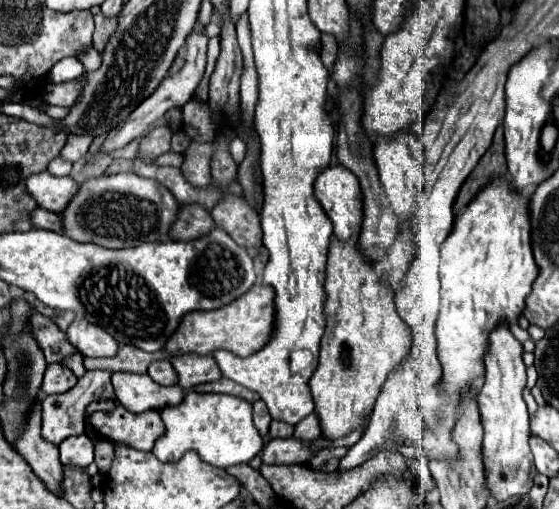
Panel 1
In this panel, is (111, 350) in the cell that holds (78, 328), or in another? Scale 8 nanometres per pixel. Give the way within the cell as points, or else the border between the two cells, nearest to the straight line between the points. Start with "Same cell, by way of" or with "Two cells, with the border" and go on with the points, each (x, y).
Same cell, by way of (93, 343)

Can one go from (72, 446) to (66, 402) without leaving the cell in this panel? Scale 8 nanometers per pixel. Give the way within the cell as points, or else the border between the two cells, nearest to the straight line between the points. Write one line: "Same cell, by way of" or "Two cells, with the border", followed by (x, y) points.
Two cells, with the border (58, 446), (65, 439), (67, 439), (67, 437), (86, 434)

